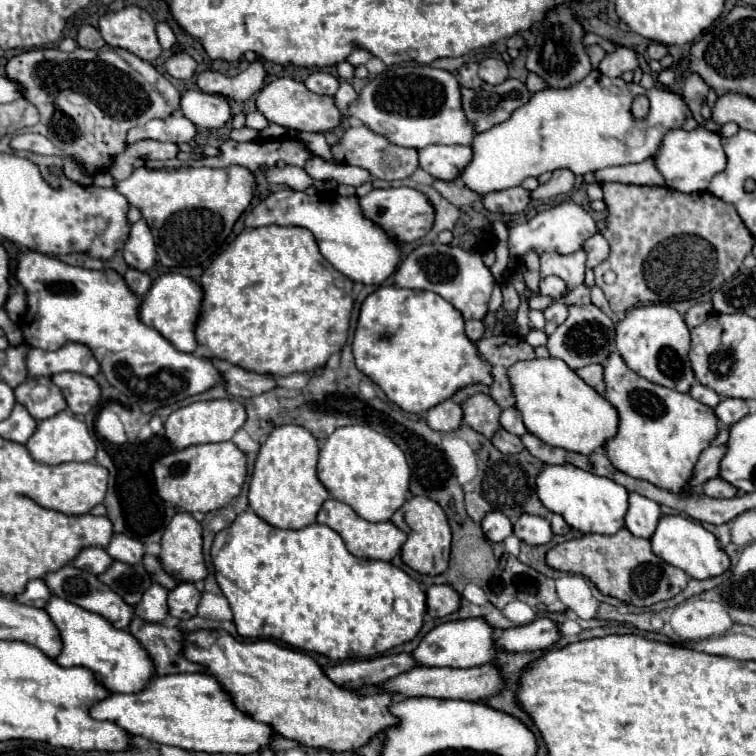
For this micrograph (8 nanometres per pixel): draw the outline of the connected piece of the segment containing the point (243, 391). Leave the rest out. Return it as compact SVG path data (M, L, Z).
M230 367L222 373L228 393L234 397L254 397L278 387L278 379L272 375L260 375L242 367Z

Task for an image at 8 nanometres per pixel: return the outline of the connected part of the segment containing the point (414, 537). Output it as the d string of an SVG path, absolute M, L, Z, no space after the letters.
M426 495L410 497L394 515L392 523L402 529L408 535L408 541L402 545L402 559L408 567L416 569L418 573L426 575L440 575L448 567L448 555L450 555L450 541L452 541L452 531L446 519L446 513L442 507L432 501Z

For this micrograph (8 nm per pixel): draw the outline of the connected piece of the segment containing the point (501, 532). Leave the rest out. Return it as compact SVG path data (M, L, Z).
M492 511L482 519L482 531L488 541L504 541L512 535L512 523L506 515L500 515L500 511Z

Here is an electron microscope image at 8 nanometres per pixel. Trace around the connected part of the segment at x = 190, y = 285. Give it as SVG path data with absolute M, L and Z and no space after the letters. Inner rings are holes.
M166 273L152 285L148 295L144 295L138 315L140 315L140 321L144 321L148 327L154 327L156 331L160 331L176 349L192 353L198 347L194 329L200 321L202 301L204 301L204 291L198 281L194 281L182 273Z

